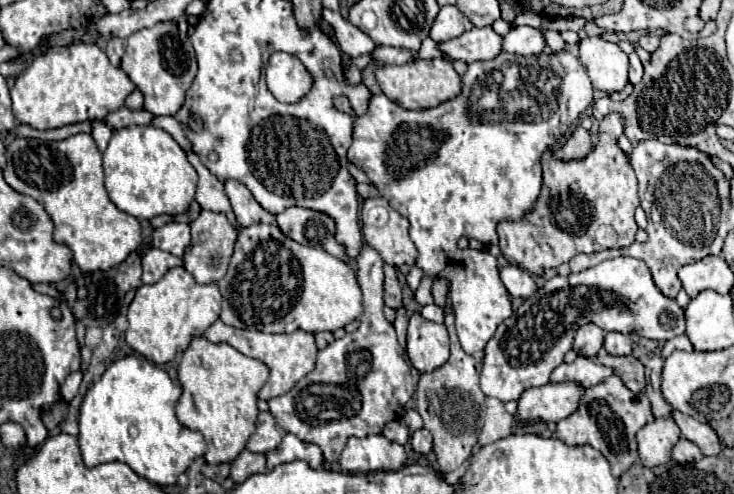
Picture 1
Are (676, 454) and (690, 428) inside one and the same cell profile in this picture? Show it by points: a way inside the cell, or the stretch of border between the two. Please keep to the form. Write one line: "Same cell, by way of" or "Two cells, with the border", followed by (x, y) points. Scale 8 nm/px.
Two cells, with the border (680, 437), (686, 438), (687, 440), (693, 442), (693, 444), (696, 444), (701, 449), (701, 452), (704, 455)

